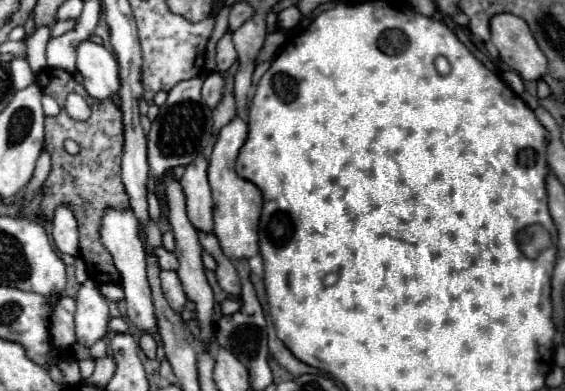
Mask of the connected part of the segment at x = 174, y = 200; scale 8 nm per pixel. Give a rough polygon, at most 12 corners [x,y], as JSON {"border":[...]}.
{"border":[[172,169],[162,175],[176,237],[178,277],[196,303],[202,337],[212,335],[214,293],[202,265],[198,229]]}

